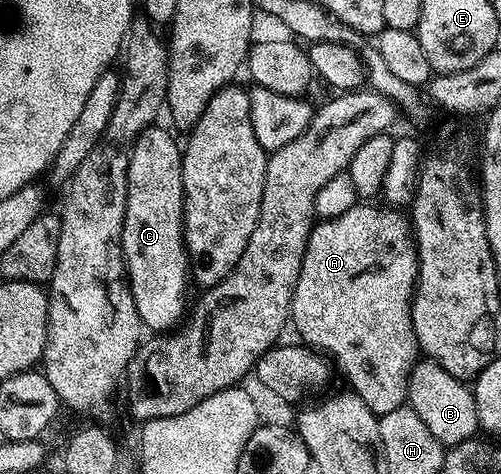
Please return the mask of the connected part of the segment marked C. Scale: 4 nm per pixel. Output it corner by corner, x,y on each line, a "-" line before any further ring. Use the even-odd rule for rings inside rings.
161,126
146,129
133,146
127,169
127,209
121,238
129,292
133,295
142,328
149,330
150,327
153,333
172,332
176,328
173,326
186,318
185,290
189,279
191,283
181,176
183,147

